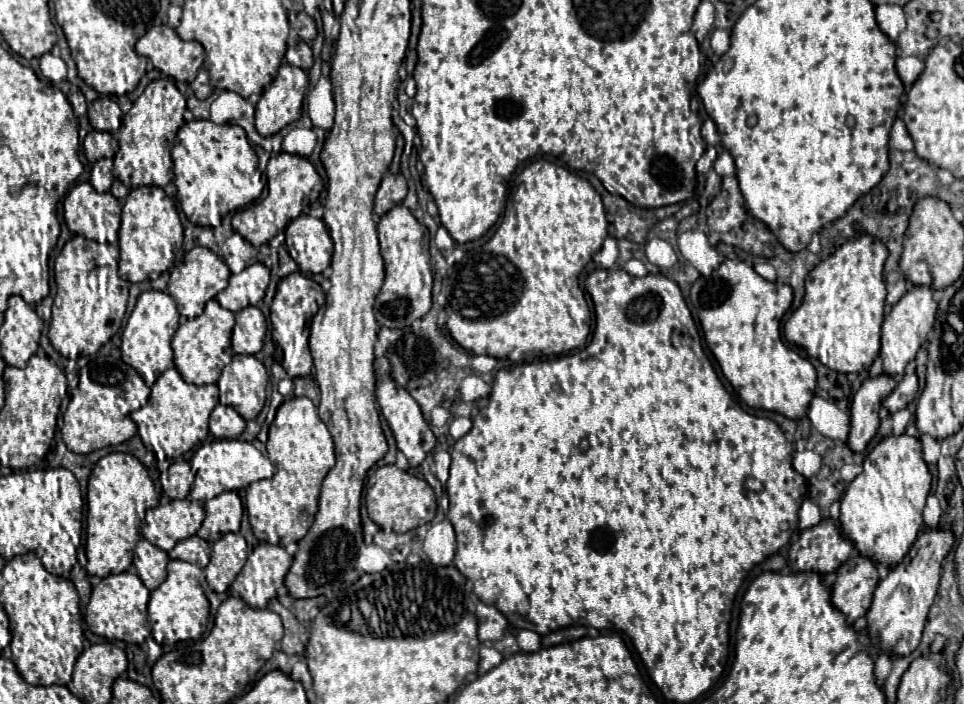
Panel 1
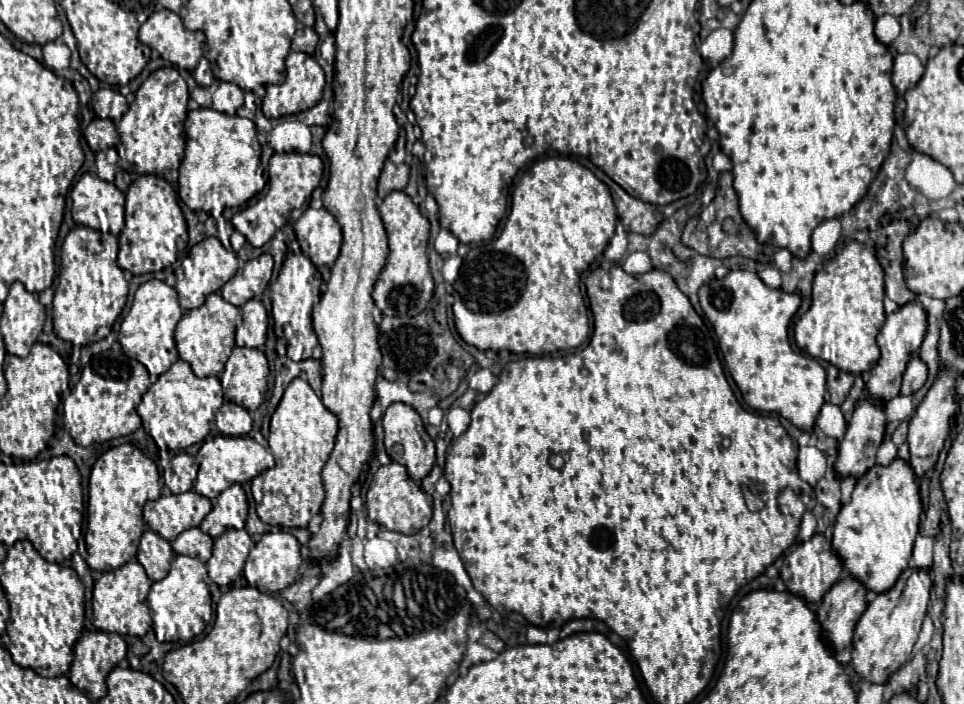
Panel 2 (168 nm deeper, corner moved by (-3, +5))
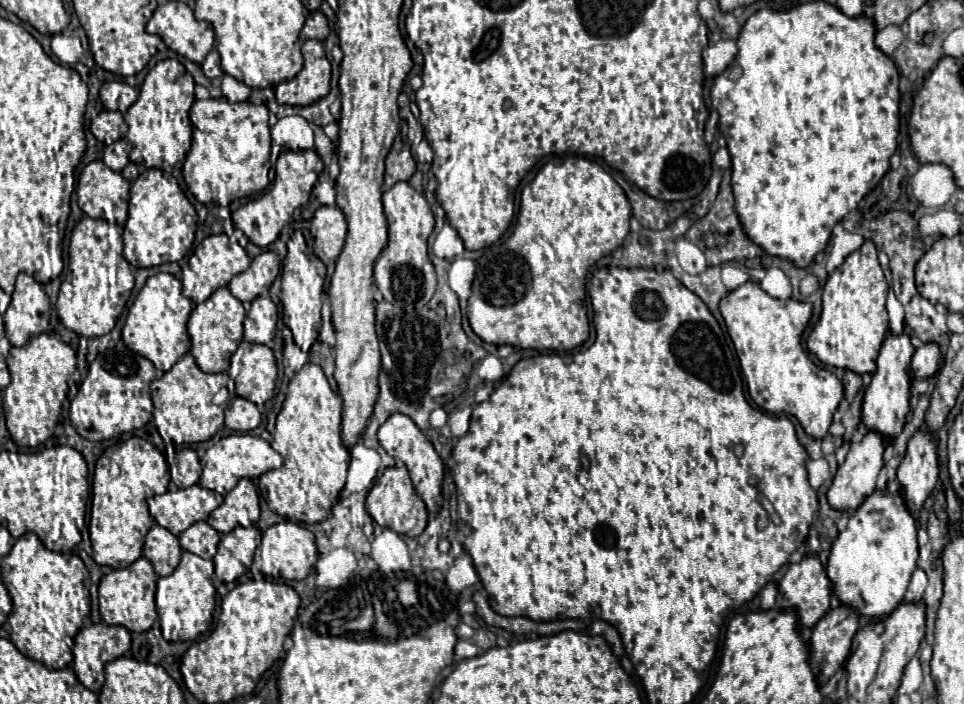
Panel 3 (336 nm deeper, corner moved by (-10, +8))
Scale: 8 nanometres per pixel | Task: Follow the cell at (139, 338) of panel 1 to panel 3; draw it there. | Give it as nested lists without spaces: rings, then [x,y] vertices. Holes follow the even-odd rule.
[[[158,272],[146,280],[144,288],[128,308],[122,340],[130,350],[148,358],[156,366],[156,370],[168,372],[190,350],[190,336],[186,330],[190,312],[192,302],[182,296],[180,280],[176,280],[172,274]]]

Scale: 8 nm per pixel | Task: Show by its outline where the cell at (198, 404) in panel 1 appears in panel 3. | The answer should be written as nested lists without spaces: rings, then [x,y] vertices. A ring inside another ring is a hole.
[[[186,354],[178,364],[172,366],[172,370],[168,370],[160,380],[155,380],[150,384],[151,398],[156,402],[154,424],[165,445],[168,445],[168,440],[174,444],[204,442],[204,440],[210,440],[222,428],[224,408],[216,404],[223,405],[228,402],[229,392],[226,387],[222,388],[226,386],[228,380],[229,376],[226,372],[215,374],[202,372],[196,366],[192,354]],[[214,394],[216,394],[215,397]],[[212,398],[214,398],[213,402]]]

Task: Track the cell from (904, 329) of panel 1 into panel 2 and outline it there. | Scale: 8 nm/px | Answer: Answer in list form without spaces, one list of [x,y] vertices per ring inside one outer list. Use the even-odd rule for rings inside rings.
[[[905,303],[895,313],[887,315],[885,325],[881,327],[881,331],[877,335],[877,345],[881,349],[881,359],[873,367],[871,379],[867,381],[867,389],[869,389],[869,395],[873,399],[877,399],[879,403],[885,403],[891,397],[899,395],[903,371],[905,371],[907,363],[917,355],[925,333],[927,333],[927,313],[919,303]]]

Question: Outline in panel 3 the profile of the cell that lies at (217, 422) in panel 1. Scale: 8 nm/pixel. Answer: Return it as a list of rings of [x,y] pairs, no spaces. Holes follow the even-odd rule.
[[[236,396],[228,406],[226,406],[226,426],[230,430],[236,432],[248,432],[254,430],[260,424],[262,416],[256,408],[256,404],[252,404],[246,398]]]

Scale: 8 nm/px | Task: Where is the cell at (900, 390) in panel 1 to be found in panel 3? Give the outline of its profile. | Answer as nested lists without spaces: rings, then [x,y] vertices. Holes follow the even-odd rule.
[[[928,342],[920,348],[916,348],[912,356],[912,374],[914,378],[928,378],[938,372],[938,360],[940,360],[940,348],[934,342]]]

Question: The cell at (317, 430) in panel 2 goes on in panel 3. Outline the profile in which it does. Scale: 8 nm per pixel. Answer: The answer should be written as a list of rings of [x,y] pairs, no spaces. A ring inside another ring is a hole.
[[[304,364],[288,384],[288,394],[276,420],[272,448],[284,458],[284,466],[260,476],[266,502],[272,512],[302,524],[316,524],[330,516],[346,482],[350,452],[342,444],[342,400],[330,388],[316,364]]]

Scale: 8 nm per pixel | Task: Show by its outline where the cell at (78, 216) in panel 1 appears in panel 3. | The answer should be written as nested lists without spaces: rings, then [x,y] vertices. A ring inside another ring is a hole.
[[[94,160],[84,166],[76,192],[84,214],[124,226],[128,218],[130,182],[122,174],[106,168],[102,160]]]

